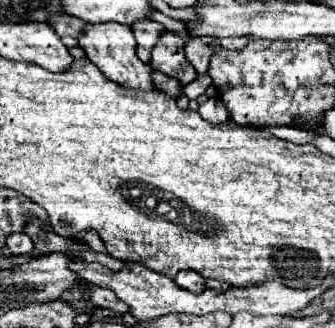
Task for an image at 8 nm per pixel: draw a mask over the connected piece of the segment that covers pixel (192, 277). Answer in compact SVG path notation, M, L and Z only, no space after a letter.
M181 270L173 280L177 282L177 286L181 286L183 290L189 290L189 292L201 292L201 290L205 290L205 278L199 276L193 270Z

